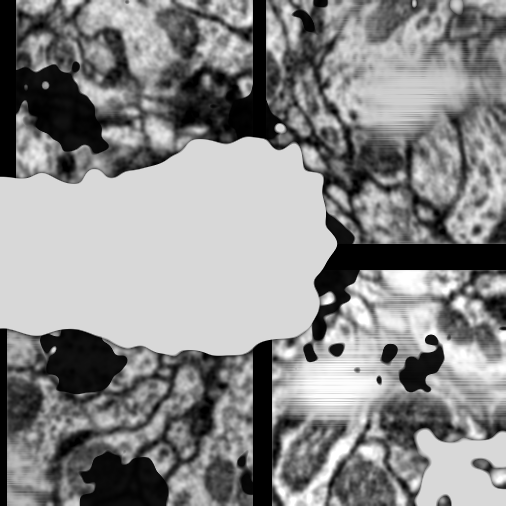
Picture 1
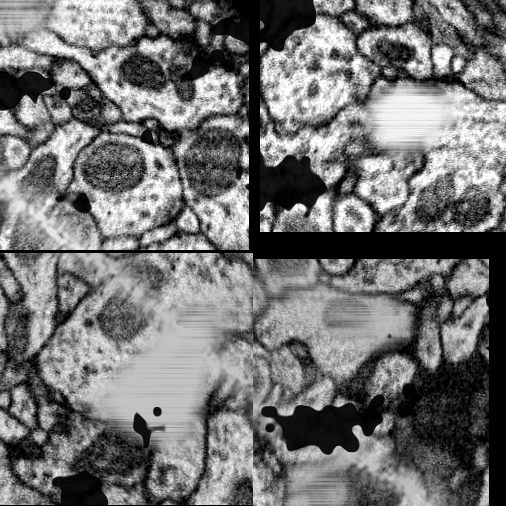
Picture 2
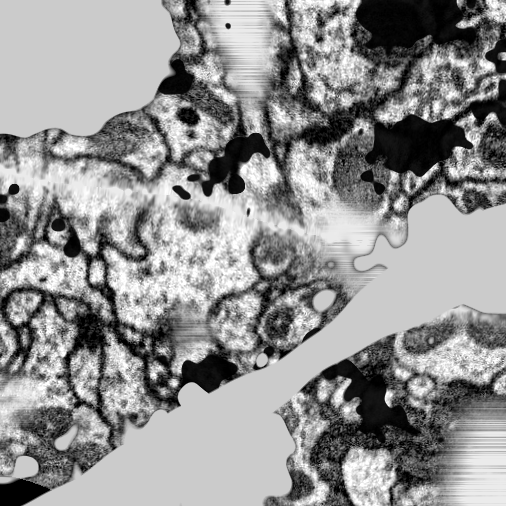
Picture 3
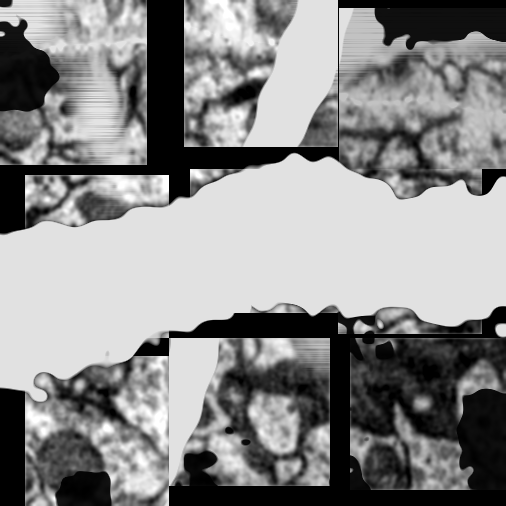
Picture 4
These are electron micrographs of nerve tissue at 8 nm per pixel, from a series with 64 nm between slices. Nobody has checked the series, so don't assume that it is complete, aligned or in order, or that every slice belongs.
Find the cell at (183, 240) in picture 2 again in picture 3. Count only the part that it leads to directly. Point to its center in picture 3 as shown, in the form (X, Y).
(197, 245)

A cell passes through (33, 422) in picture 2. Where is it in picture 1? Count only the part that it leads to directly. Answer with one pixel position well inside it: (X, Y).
(297, 121)

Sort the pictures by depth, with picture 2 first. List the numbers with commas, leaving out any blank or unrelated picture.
2, 1, 4, 3

